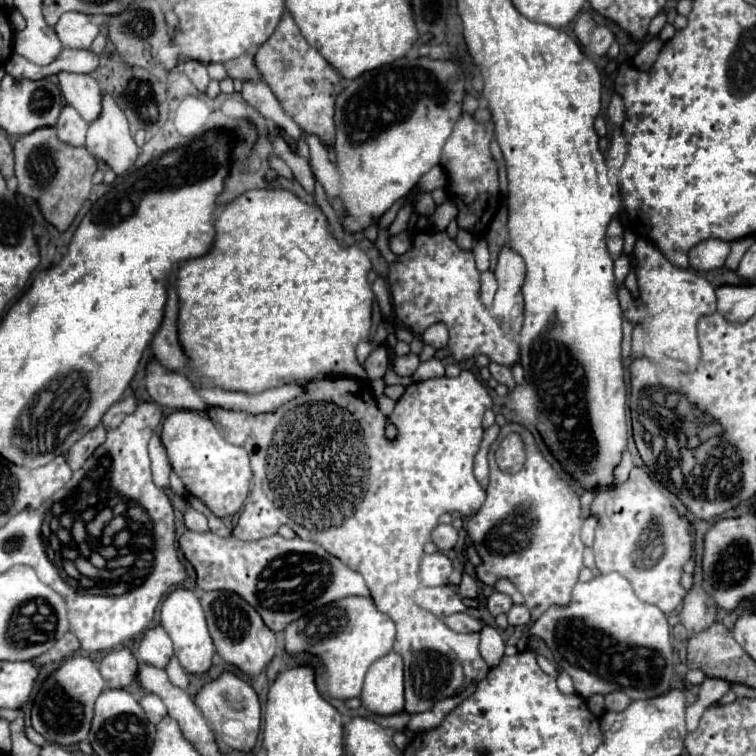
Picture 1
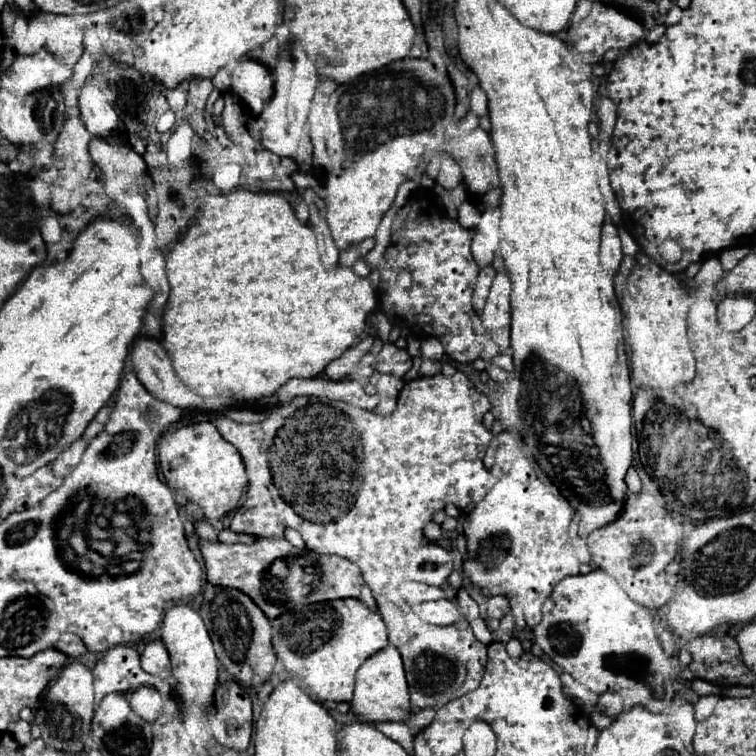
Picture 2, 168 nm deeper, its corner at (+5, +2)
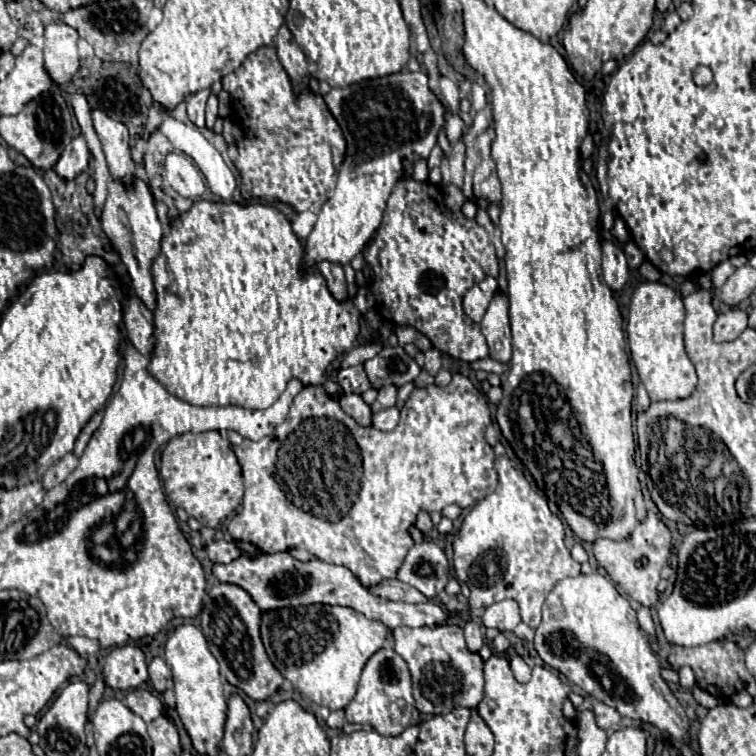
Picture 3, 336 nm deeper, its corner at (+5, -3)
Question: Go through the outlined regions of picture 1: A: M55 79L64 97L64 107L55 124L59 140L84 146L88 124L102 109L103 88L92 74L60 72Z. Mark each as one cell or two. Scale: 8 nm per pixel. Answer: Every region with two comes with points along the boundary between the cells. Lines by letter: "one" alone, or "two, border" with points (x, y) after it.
A: two, border (64, 104), (70, 104), (88, 123)

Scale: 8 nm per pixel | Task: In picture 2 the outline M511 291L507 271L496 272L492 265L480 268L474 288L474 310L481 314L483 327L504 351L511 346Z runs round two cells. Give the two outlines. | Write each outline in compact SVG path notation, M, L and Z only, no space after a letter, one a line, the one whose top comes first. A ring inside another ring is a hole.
M492 265L480 268L473 295L474 310L478 311L479 314L484 310L495 275L496 271L494 271L494 267L492 267Z
M507 271L496 272L488 300L481 313L483 327L504 351L511 346L511 291Z

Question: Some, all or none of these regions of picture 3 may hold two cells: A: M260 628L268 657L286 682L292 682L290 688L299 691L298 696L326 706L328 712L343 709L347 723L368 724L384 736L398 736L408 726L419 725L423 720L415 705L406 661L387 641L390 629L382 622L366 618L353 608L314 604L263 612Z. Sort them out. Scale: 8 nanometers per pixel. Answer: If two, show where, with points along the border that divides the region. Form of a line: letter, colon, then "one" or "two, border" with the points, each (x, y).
A: two, border (387, 641), (365, 662), (360, 672), (355, 694), (342, 708)

